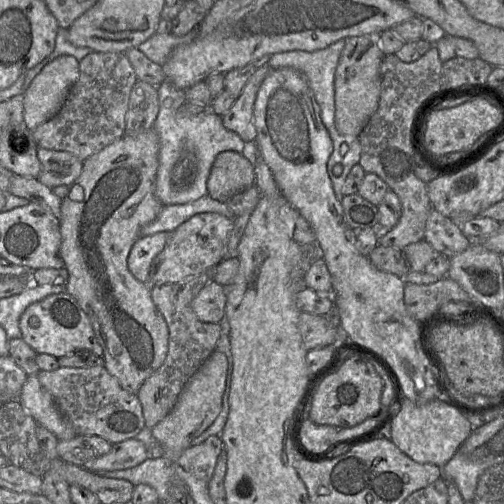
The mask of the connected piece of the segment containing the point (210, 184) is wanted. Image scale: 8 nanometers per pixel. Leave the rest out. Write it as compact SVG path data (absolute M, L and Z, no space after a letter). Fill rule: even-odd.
M224 151L216 156L207 181L207 194L226 203L255 184L253 164L242 153Z

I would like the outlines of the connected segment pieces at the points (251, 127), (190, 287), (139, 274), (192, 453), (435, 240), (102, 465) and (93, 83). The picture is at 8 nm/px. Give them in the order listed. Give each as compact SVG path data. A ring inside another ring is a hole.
M268 64L259 68L248 79L232 107L222 116L223 125L237 133L244 142L256 141L257 130L253 120L254 103L262 82L272 70L273 68Z
M209 271L182 282L151 285L151 297L167 323L169 341L165 361L143 382L136 394L148 428L153 428L169 414L189 379L216 349L221 325L199 320L192 309L192 300L211 280L212 274Z
M158 232L140 236L128 255L128 269L143 283L149 283L153 260L163 250L172 232Z
M213 435L202 443L185 449L176 463L186 472L209 483L222 449L223 442L220 436Z
M434 208L431 209L426 221L423 239L438 253L448 257L465 251L471 245L461 226Z
M136 438L112 444L111 450L82 466L91 472L124 470L135 467L147 459L145 445Z
M92 52L79 61L79 77L60 110L37 126L32 136L38 147L65 151L85 161L125 134L129 97L136 73L123 52Z

